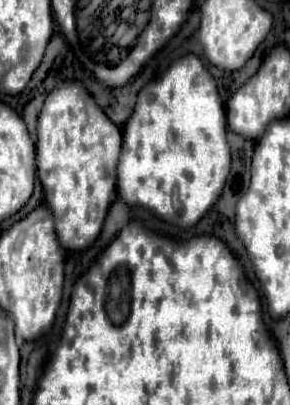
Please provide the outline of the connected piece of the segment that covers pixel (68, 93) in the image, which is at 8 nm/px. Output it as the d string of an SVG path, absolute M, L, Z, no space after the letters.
M62 81L54 91L48 93L44 107L38 115L38 137L36 137L36 161L38 177L44 189L44 201L50 205L56 221L56 233L66 249L86 249L98 237L102 221L110 203L116 199L116 165L122 145L120 127L102 111L94 95L78 81Z

